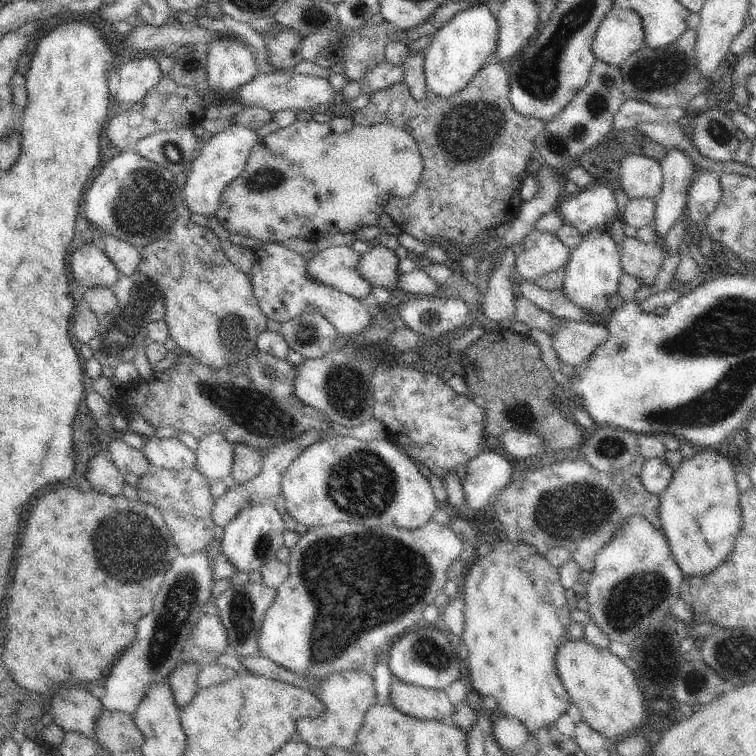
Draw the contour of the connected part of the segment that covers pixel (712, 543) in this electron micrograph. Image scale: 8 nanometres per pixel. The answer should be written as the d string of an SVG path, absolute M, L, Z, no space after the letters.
M697 449L696 455L690 460L684 459L677 469L670 485L660 496L660 523L662 531L670 546L672 558L680 566L687 578L704 578L720 564L724 564L734 550L734 542L740 536L743 526L742 510L740 509L740 491L736 483L734 466L728 458L720 456L715 449Z

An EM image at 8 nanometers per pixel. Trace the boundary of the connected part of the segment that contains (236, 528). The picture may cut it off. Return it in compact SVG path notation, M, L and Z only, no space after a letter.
M273 501L256 506L247 506L238 516L224 527L224 538L220 550L225 555L228 565L236 572L250 574L261 571L262 566L276 558L276 553L284 546L284 522L275 508Z

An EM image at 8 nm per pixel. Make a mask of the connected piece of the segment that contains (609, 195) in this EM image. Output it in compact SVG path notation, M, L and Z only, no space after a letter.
M593 184L557 207L564 224L572 224L576 232L586 236L600 226L608 229L616 220L618 204L614 187Z

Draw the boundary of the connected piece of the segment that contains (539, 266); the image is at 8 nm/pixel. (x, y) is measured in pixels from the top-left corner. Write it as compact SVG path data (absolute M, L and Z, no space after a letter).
M532 230L516 253L515 276L517 280L536 281L540 276L552 274L566 266L571 258L568 246L564 246L556 235Z

